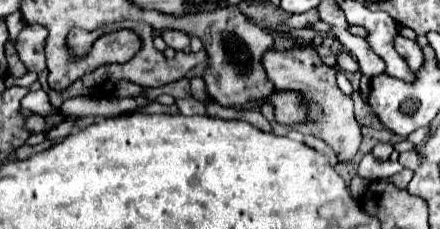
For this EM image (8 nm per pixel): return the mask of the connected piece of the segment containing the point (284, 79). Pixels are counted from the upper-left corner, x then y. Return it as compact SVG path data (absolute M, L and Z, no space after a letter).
M298 46L288 50L268 50L262 56L262 66L266 70L268 80L274 84L274 90L290 90L302 94L304 108L306 108L306 122L292 124L286 128L302 130L302 134L312 134L316 138L322 138L332 150L336 152L340 162L352 160L358 152L362 134L360 124L354 118L352 98L346 96L338 86L334 78L334 70L324 66L318 52L312 46Z

